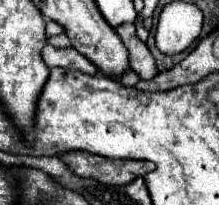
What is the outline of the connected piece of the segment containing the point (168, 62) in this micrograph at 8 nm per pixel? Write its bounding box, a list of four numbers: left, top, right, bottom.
[146,33,184,71]

